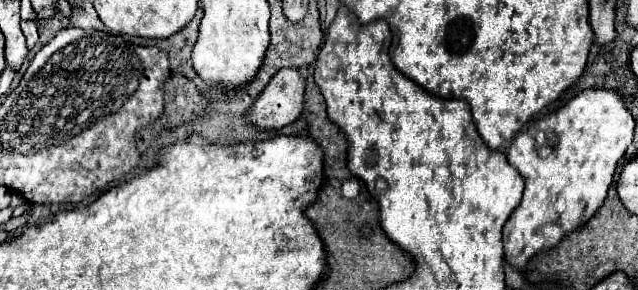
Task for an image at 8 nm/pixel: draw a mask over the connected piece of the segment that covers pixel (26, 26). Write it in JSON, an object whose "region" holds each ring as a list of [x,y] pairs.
{"region":[[[25,20],[21,22],[21,30],[25,34],[25,40],[27,40],[27,48],[31,50],[37,42],[37,26],[35,26],[35,20]]]}

